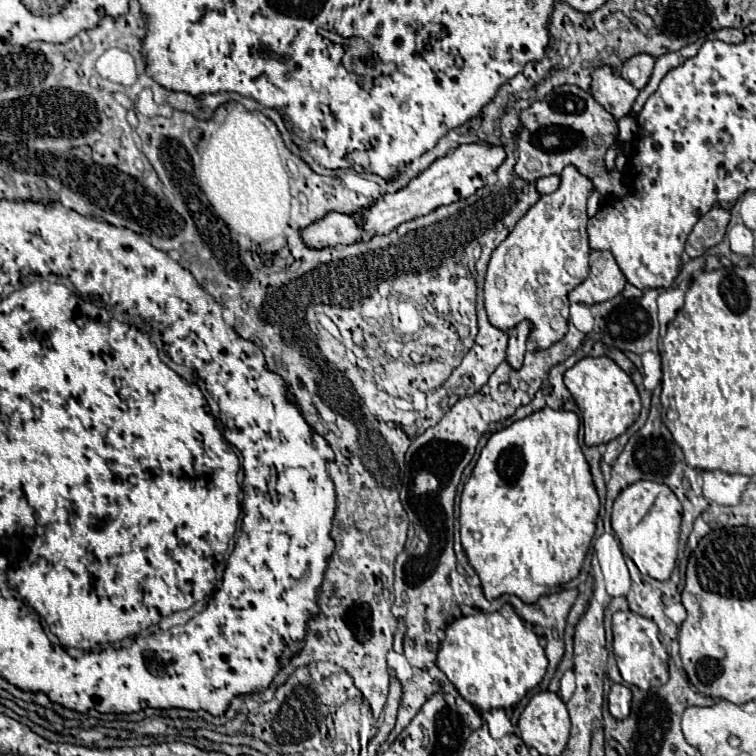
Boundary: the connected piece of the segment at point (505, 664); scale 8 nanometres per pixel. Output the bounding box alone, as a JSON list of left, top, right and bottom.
[438,605,548,711]

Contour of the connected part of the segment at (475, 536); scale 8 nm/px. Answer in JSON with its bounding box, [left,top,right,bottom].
[460,407,600,603]

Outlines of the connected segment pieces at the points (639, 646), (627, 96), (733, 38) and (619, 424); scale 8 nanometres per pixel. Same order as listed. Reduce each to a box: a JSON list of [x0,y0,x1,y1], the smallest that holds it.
[[612,611,668,691],[592,67,638,119],[706,29,744,45],[564,357,640,445]]

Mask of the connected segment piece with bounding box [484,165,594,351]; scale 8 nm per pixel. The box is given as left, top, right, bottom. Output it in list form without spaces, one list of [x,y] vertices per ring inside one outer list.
[[[566,167],[562,171],[562,183],[560,187],[550,193],[542,195],[534,207],[516,223],[512,233],[494,249],[492,259],[488,263],[486,283],[484,283],[484,309],[488,315],[488,321],[500,329],[510,331],[520,321],[532,321],[532,331],[528,335],[528,347],[534,351],[548,349],[552,343],[560,341],[568,331],[568,291],[572,291],[576,285],[580,285],[588,277],[588,235],[586,235],[586,199],[594,189],[594,183],[584,177],[576,167]]]

